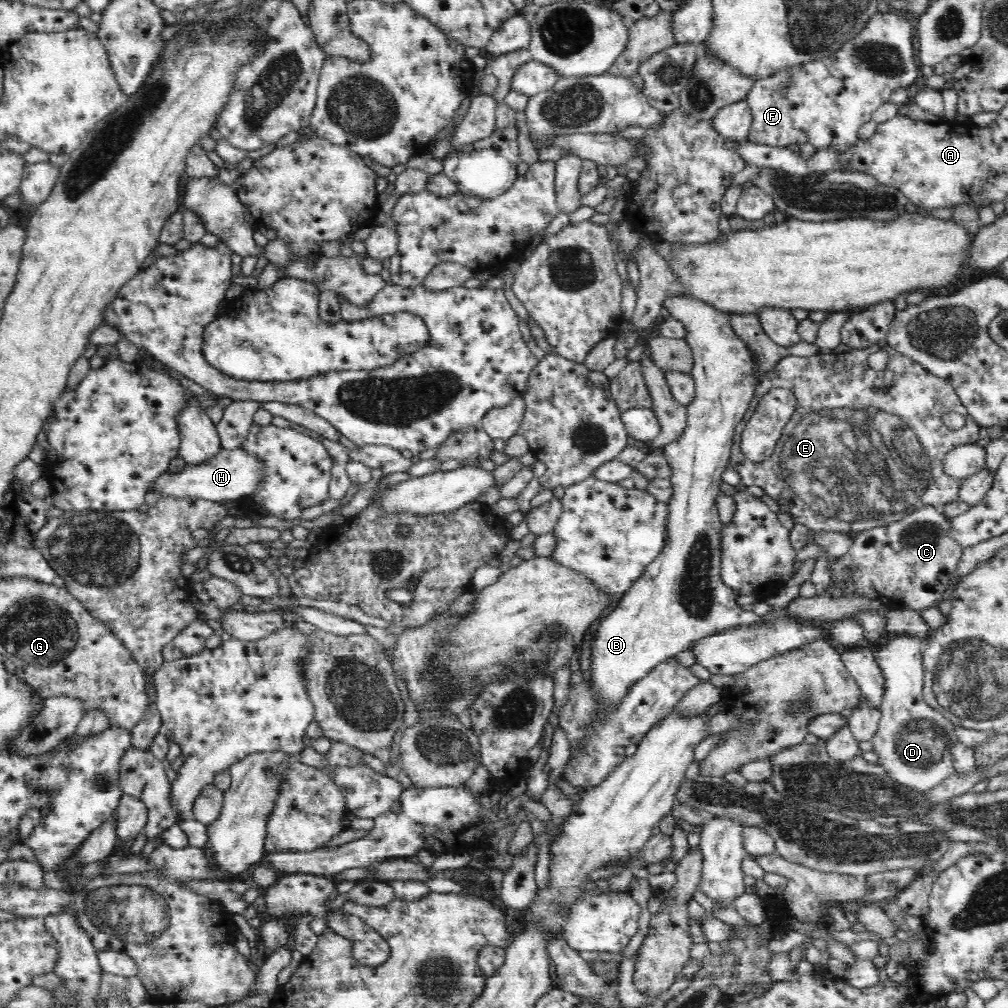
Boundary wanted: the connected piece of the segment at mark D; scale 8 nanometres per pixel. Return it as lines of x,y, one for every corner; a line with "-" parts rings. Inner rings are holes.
908,634
898,635
897,637
886,638
875,648
875,657
878,666
882,669
886,692
884,692
884,702
880,706
881,718
878,720
878,728
874,738
870,738
870,750
874,750
874,758
878,758
875,765
881,766
889,776
889,780
916,790
917,792
928,792
936,785
948,778
952,770
936,770
934,764
940,762
942,752
950,750
952,746
958,744
959,740
954,734
954,722
940,714
937,710
930,708
923,695
923,654
920,652
922,644
926,639

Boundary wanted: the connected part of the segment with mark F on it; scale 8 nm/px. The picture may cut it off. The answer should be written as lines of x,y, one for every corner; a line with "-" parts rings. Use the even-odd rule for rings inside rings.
900,13
876,14
856,36
851,37
850,42
841,44
842,48
836,49
830,56
784,68
782,72
756,80
746,98
752,116
749,142
776,148
812,144
816,151
823,147
845,151
859,140
858,130
872,120
877,108
890,101
894,90
908,88
916,82
918,64
912,49
913,34
910,20

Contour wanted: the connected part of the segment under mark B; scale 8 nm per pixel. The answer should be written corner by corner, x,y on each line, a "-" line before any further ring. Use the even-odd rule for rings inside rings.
670,293
666,295
661,302
663,306
663,311
667,317
675,318
680,324
684,325
686,329
686,336
684,340
688,344
692,352
692,357
694,360
692,372
690,375
693,377
695,383
695,396
694,400
688,404
687,408
687,425
682,431
680,437
676,440
670,442
662,448
662,452
666,453
670,463
672,464
674,473
671,479
672,487
674,489
674,495
671,496
670,503
667,504
667,518
666,518
666,530
667,530
667,542
663,550
659,552
658,558
655,558
654,562
651,562
644,570
644,574
638,578
636,582
630,587
630,590
626,591
626,594
621,598
621,600
616,604
616,608
602,619
599,623
598,628
593,636
592,641
587,644
586,647
586,664
584,667
588,668
590,675
590,688
592,692
596,694
596,710
594,714
598,716
598,720
608,720
608,716
622,704
622,700
628,696
631,686
638,682
639,679
646,678
647,674
650,674
650,670
654,670
655,666
659,663
666,662
667,659
673,658
676,654
684,652
684,650
690,648
694,642
700,641
701,638
709,637
713,634
721,633
723,630
732,630
735,627
744,626
754,626
755,623
762,623
762,616
754,614
751,609
743,608
736,604
736,596
733,593
733,589
726,586
726,583
721,577
721,524
722,516
719,514
717,509
716,498
720,494
718,489
718,484
721,482
722,473
729,468
729,458
732,454
732,444
733,436
735,433
736,425
742,420
746,410
748,410
751,404
752,398
754,397
755,391
758,389
759,380
761,379
761,368
759,368
759,360
757,360
757,355
753,352
752,348
735,334
733,327
731,326
731,318
726,312
719,312
718,309
714,308
710,304
706,304
706,301
697,300
694,297
680,297
675,293

